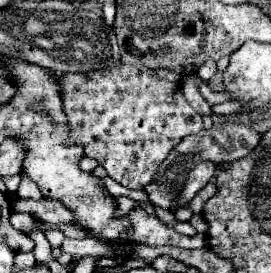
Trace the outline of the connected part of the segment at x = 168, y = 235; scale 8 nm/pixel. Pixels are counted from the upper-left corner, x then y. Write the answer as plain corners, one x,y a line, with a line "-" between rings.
134,207
128,213
128,217
132,221
132,229
128,231
128,235
136,243
144,243
150,247
172,245
172,247
182,247
182,249
198,249
198,247
208,245
208,241
202,233
198,233
196,237
180,235
172,227
162,223
158,217
148,215
142,207

